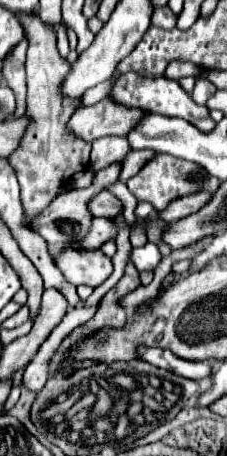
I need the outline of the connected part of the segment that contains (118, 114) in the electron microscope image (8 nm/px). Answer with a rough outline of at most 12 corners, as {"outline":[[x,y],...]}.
{"outline":[[111,93],[73,113],[69,129],[85,141],[125,137],[145,111]]}

